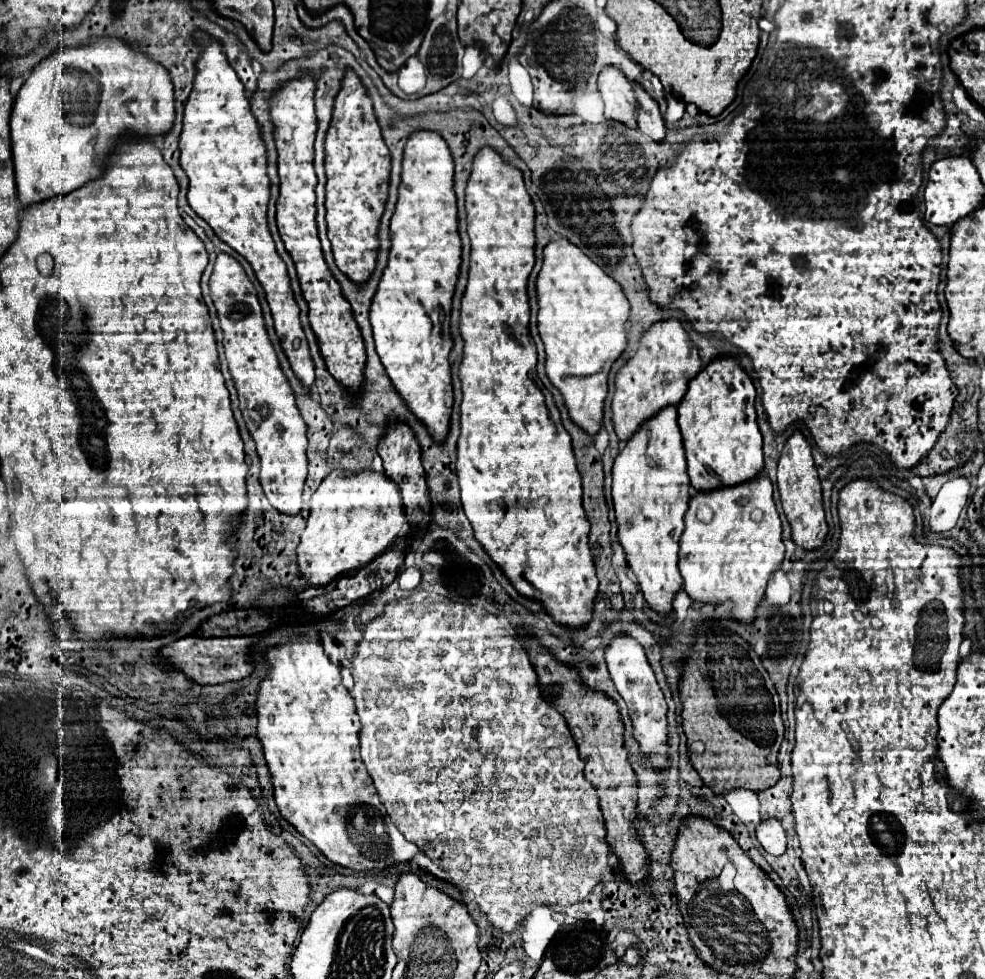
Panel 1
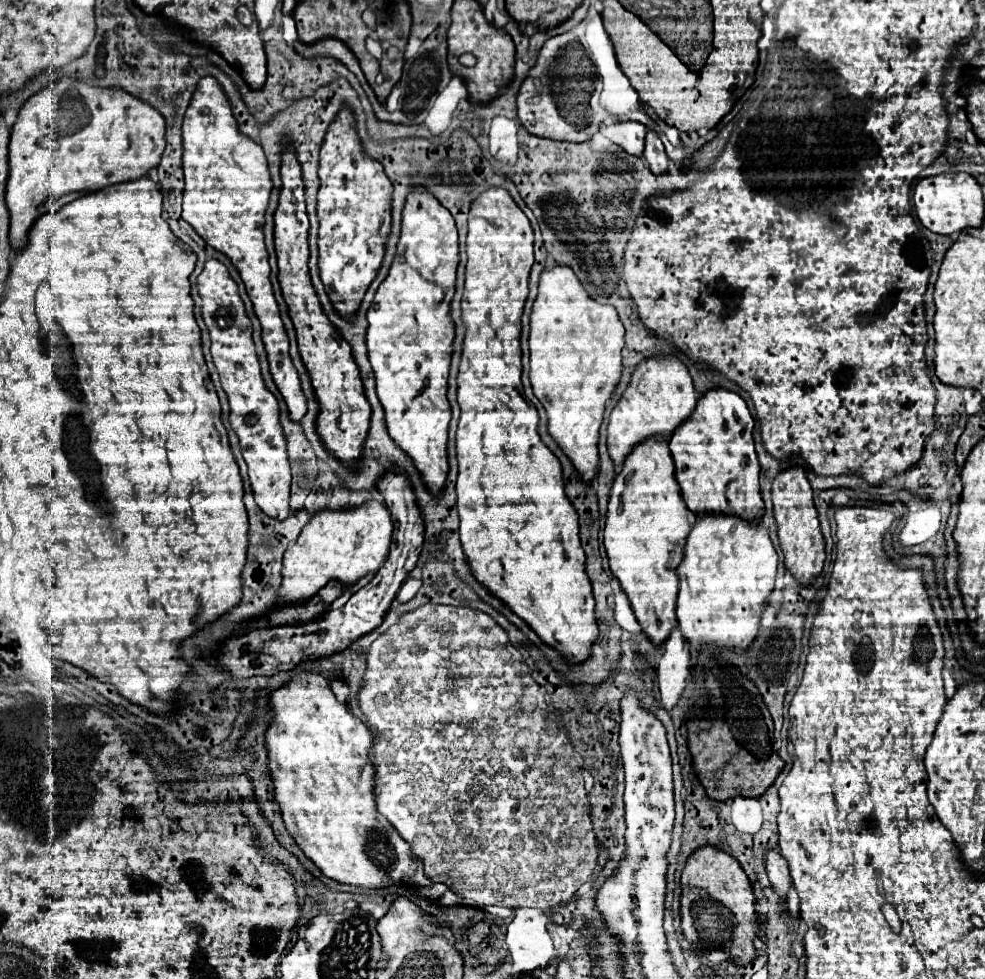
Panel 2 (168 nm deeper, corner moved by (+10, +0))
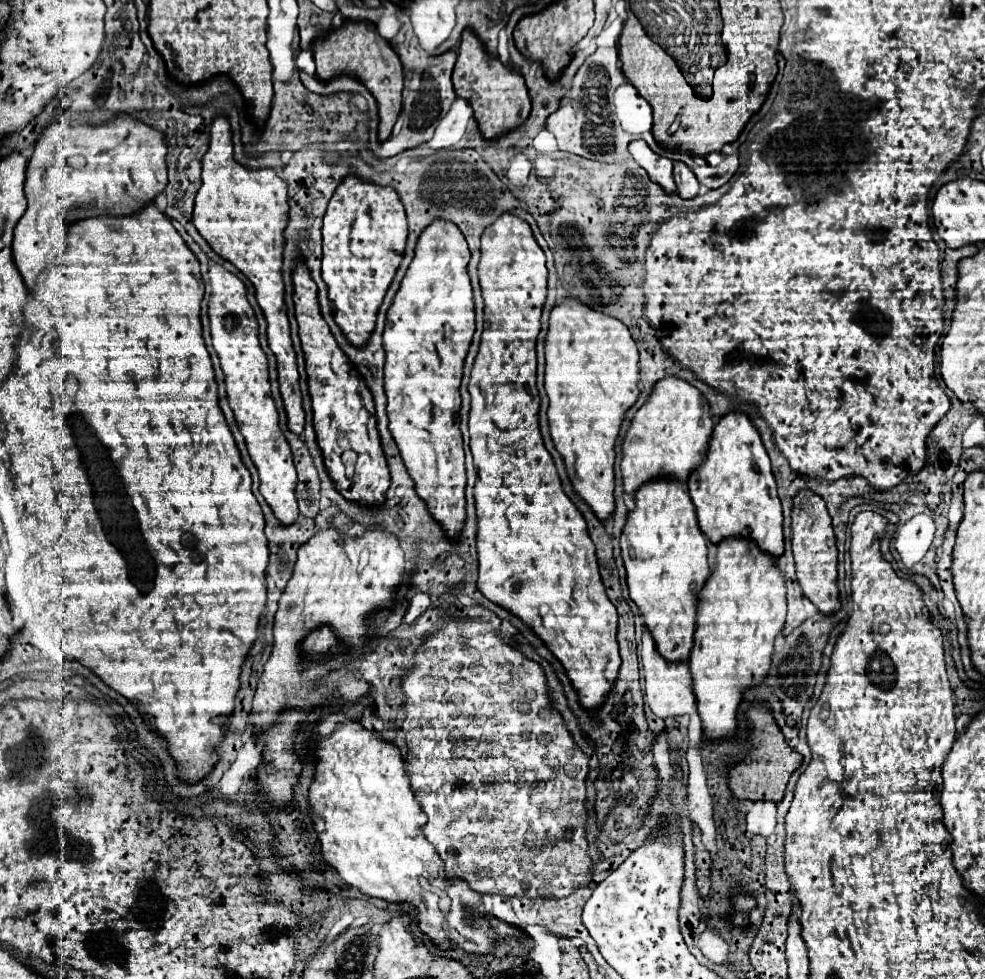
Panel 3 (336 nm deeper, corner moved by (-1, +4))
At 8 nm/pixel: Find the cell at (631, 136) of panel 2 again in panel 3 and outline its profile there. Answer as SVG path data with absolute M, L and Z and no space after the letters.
M642 139L630 143L630 155L634 157L634 161L648 173L648 177L660 185L666 193L676 193L676 183L674 183L674 175L672 175L672 161L668 161L666 157L656 155Z

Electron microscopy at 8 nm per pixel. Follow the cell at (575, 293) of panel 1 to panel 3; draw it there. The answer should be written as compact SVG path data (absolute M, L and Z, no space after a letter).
M564 299L560 305L556 305L550 313L550 329L548 329L548 335L546 335L546 381L544 381L544 387L546 387L546 395L550 399L550 405L548 405L548 423L550 423L550 435L552 435L552 441L554 441L554 447L558 449L558 453L564 457L564 465L566 465L566 473L570 477L570 483L574 487L574 491L590 505L592 513L602 521L606 523L612 513L614 513L614 461L616 461L616 453L614 453L614 445L616 445L616 437L620 433L620 425L624 421L624 415L626 411L636 403L638 399L638 349L636 349L636 341L632 339L630 331L626 329L626 325L614 317L606 317L604 313L598 313L598 311L592 311L592 309L586 309L586 305L582 305L580 301L570 301L570 299Z

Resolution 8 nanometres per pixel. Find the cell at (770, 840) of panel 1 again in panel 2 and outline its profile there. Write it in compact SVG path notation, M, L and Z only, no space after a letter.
M769 849L765 853L765 867L767 867L767 875L769 881L773 885L773 889L787 899L787 891L789 891L789 869L787 869L787 861L785 857L779 853L779 849Z

